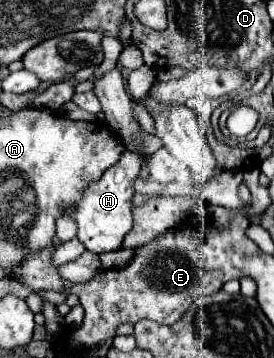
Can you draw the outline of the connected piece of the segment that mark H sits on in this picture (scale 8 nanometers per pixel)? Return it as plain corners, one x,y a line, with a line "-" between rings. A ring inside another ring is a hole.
126,150
122,154
122,160
108,168
98,182
90,182
86,190
82,192
82,198
76,204
62,206
62,216
70,216
76,226
78,234
76,238
86,246
92,254
112,252
122,246
124,236
132,228
132,196
134,196
134,180
140,174
142,158
136,152

